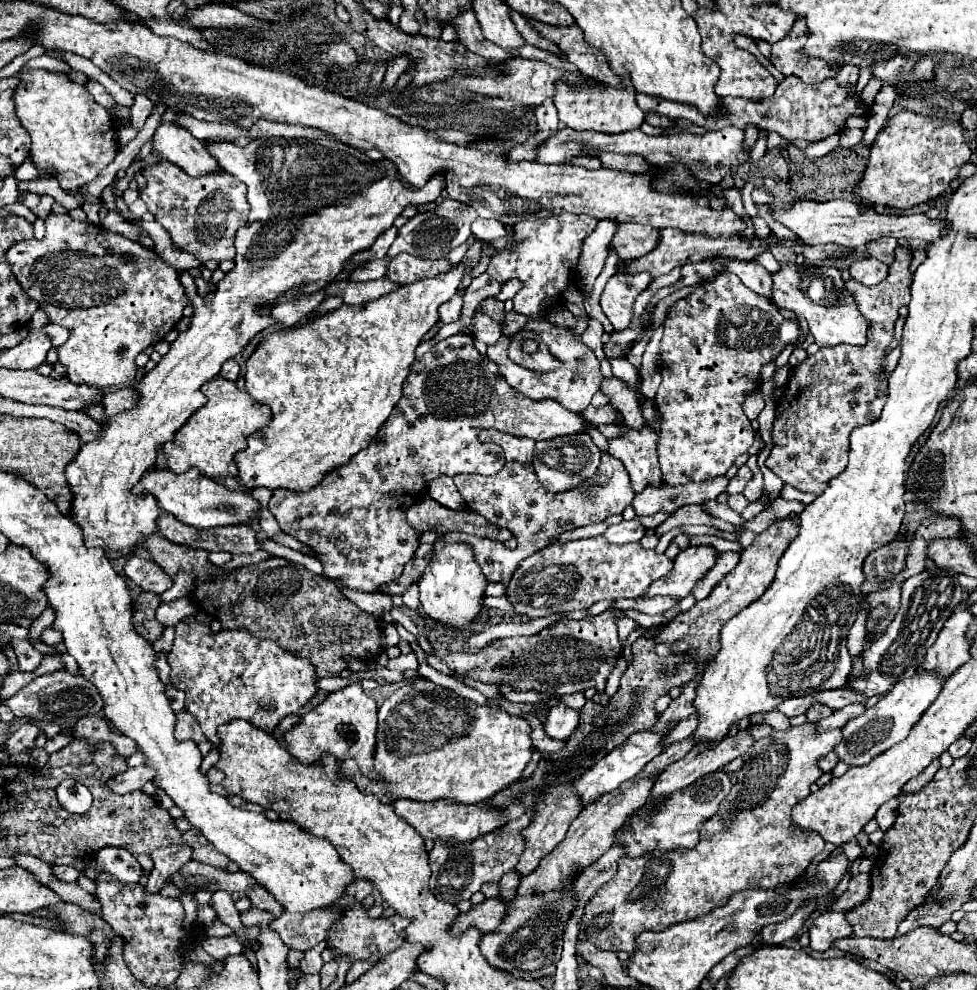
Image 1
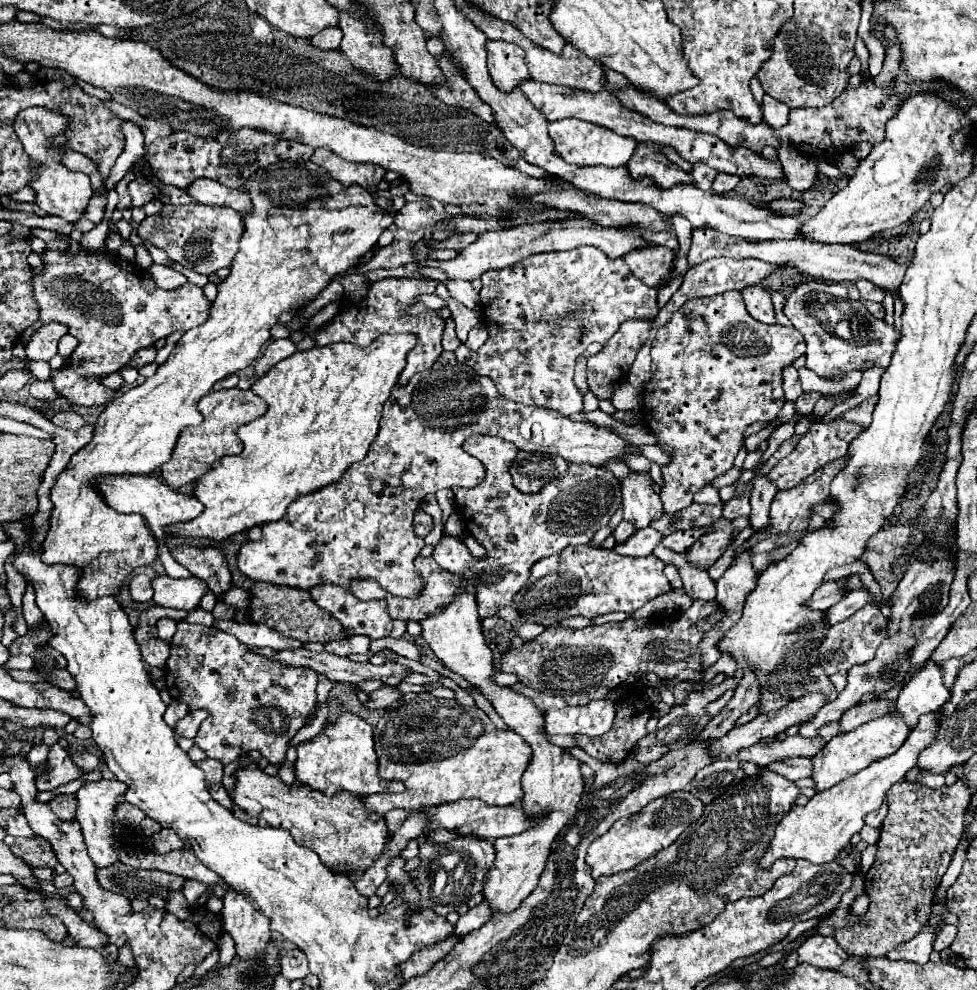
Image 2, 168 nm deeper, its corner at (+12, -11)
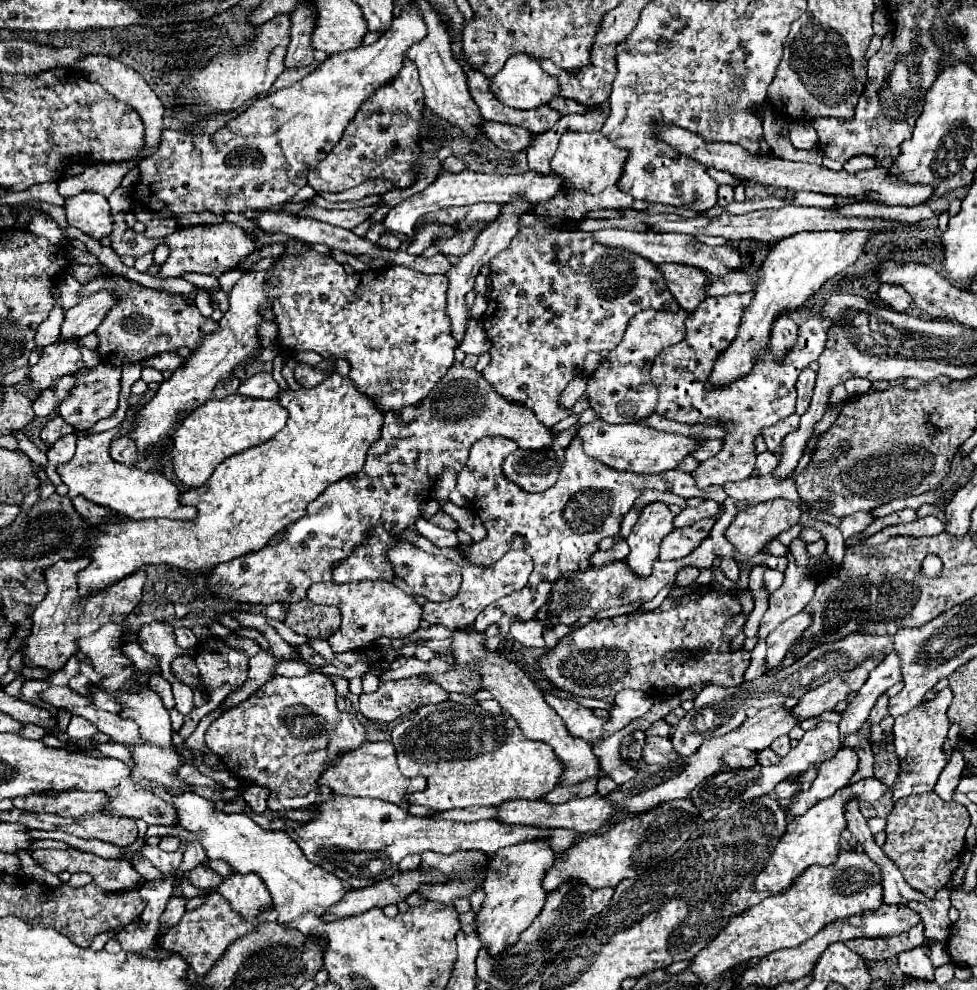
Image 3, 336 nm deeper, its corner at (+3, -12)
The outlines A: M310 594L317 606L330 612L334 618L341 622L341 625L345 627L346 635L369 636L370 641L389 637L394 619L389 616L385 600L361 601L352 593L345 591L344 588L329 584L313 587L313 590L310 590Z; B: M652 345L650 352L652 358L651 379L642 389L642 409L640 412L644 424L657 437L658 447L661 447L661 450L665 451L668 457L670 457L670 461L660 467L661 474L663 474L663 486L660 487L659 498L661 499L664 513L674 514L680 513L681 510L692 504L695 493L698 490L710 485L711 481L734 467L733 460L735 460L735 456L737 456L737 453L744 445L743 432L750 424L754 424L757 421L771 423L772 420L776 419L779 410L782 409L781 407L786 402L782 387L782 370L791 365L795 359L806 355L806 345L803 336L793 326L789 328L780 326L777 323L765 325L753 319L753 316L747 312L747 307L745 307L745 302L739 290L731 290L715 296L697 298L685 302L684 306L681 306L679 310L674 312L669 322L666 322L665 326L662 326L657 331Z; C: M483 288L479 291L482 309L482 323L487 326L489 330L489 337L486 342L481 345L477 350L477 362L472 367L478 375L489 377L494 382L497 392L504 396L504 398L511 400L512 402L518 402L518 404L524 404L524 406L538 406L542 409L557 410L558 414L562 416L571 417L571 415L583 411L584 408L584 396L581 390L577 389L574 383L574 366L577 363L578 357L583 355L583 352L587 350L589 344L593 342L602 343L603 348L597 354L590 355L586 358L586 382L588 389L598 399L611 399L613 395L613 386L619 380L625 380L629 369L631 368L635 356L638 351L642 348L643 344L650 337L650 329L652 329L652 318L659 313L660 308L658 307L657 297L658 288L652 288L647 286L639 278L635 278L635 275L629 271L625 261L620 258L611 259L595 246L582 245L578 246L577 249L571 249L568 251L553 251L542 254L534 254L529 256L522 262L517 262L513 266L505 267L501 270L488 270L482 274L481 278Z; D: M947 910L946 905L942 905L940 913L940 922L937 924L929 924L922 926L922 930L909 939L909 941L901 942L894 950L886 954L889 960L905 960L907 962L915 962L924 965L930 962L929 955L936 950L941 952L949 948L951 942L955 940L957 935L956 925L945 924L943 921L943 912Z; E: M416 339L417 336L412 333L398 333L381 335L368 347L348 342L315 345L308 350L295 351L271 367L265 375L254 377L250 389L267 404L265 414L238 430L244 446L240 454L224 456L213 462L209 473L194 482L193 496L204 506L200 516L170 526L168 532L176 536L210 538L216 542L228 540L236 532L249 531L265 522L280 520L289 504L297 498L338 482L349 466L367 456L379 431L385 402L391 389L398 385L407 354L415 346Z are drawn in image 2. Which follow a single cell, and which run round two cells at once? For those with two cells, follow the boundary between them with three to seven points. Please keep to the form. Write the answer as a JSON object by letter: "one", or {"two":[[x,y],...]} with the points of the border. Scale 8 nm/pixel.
{"A":"one","B":"one","C":{"two":[[651,319],[634,318],[625,320],[603,344]]},"D":{"two":[[944,923],[932,941],[933,950]]},"E":"one"}

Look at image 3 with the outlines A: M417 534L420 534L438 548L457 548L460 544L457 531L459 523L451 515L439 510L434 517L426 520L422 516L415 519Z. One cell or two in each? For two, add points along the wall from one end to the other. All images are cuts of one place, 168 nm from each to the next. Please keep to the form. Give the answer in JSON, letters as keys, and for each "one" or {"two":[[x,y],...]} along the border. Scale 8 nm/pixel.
{"A":{"two":[[428,521],[442,528],[455,532]]}}

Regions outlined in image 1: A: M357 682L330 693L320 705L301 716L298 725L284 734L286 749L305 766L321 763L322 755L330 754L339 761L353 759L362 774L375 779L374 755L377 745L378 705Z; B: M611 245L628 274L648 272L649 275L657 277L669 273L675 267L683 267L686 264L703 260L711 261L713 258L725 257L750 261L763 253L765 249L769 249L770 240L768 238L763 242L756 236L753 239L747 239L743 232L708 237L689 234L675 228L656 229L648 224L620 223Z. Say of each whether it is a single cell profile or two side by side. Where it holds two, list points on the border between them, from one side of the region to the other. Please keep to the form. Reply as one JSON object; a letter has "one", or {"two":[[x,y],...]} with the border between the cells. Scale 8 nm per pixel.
{"A":"one","B":{"two":[[660,229],[658,242],[653,250],[623,263]]}}

